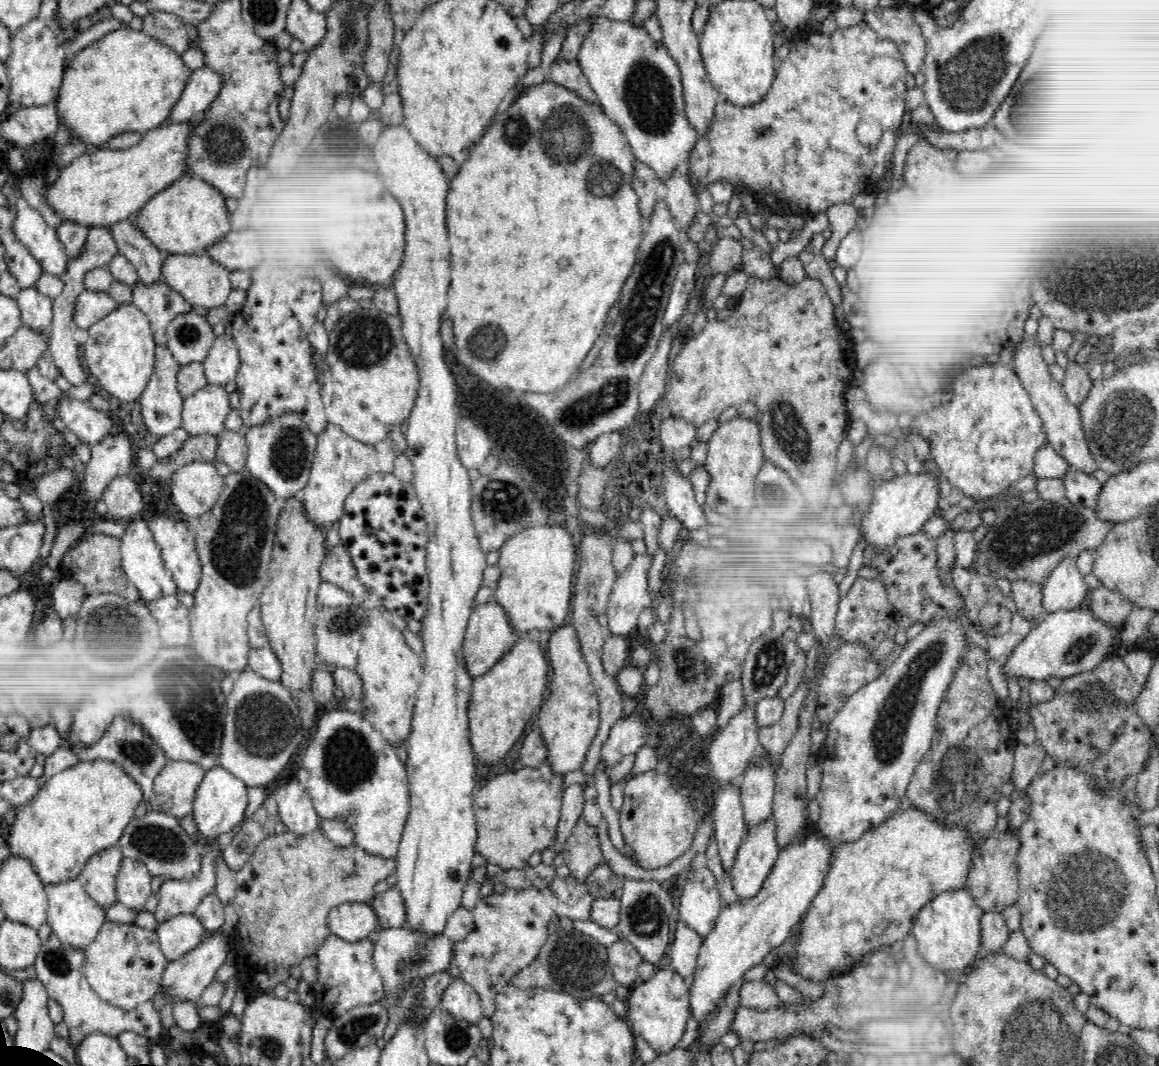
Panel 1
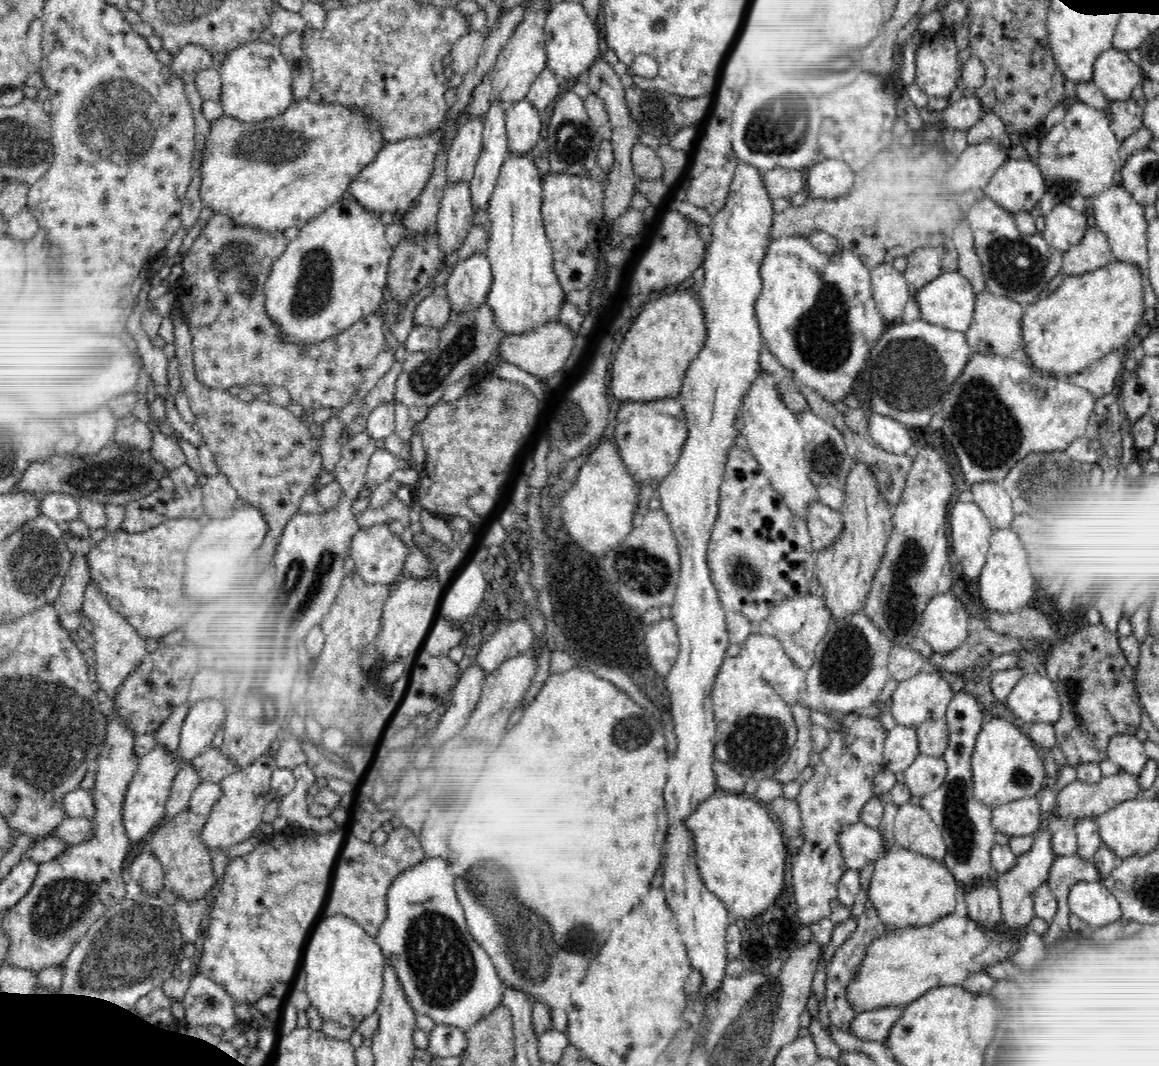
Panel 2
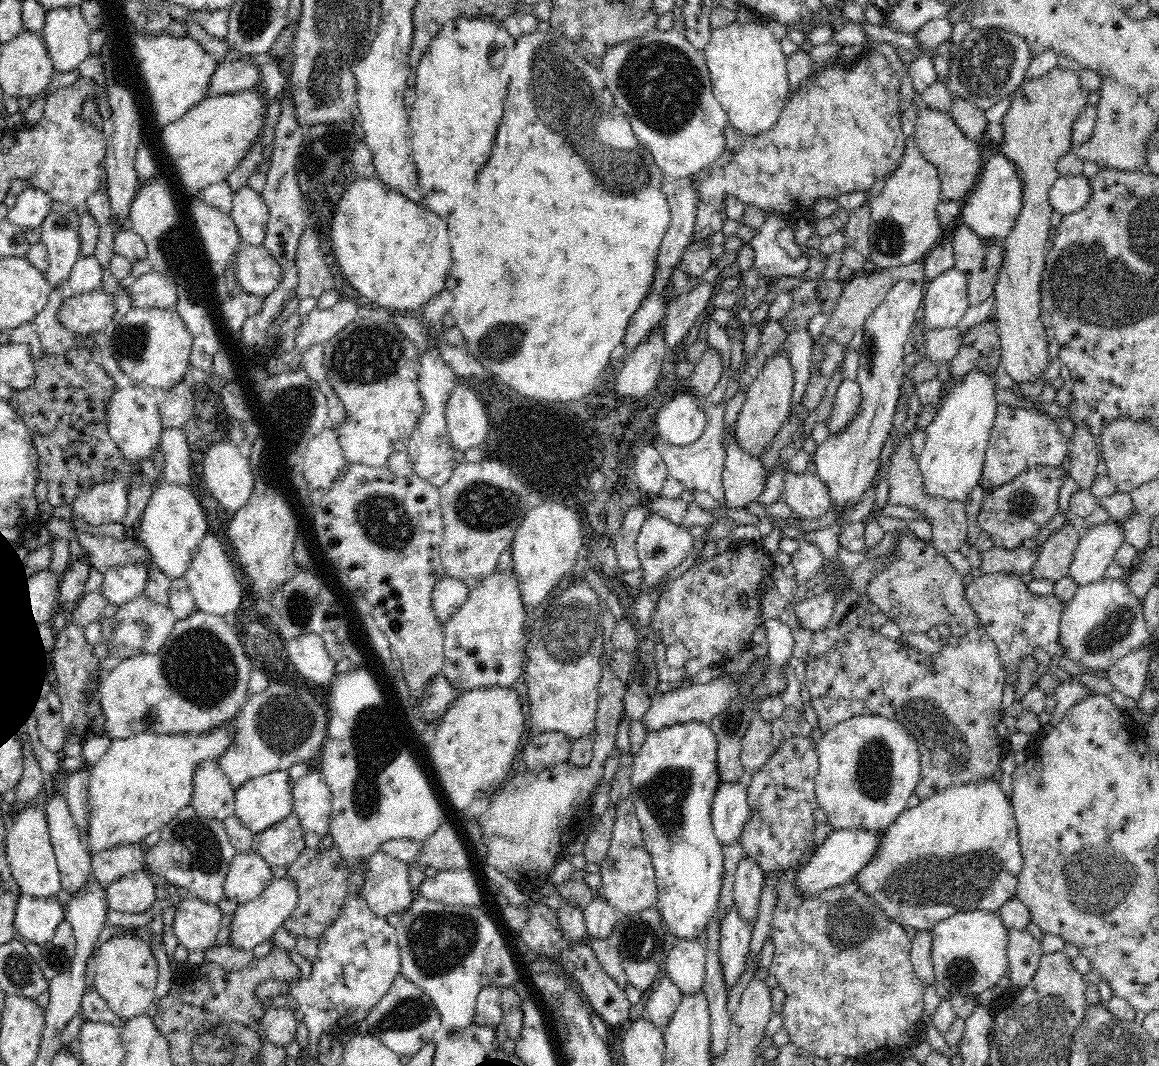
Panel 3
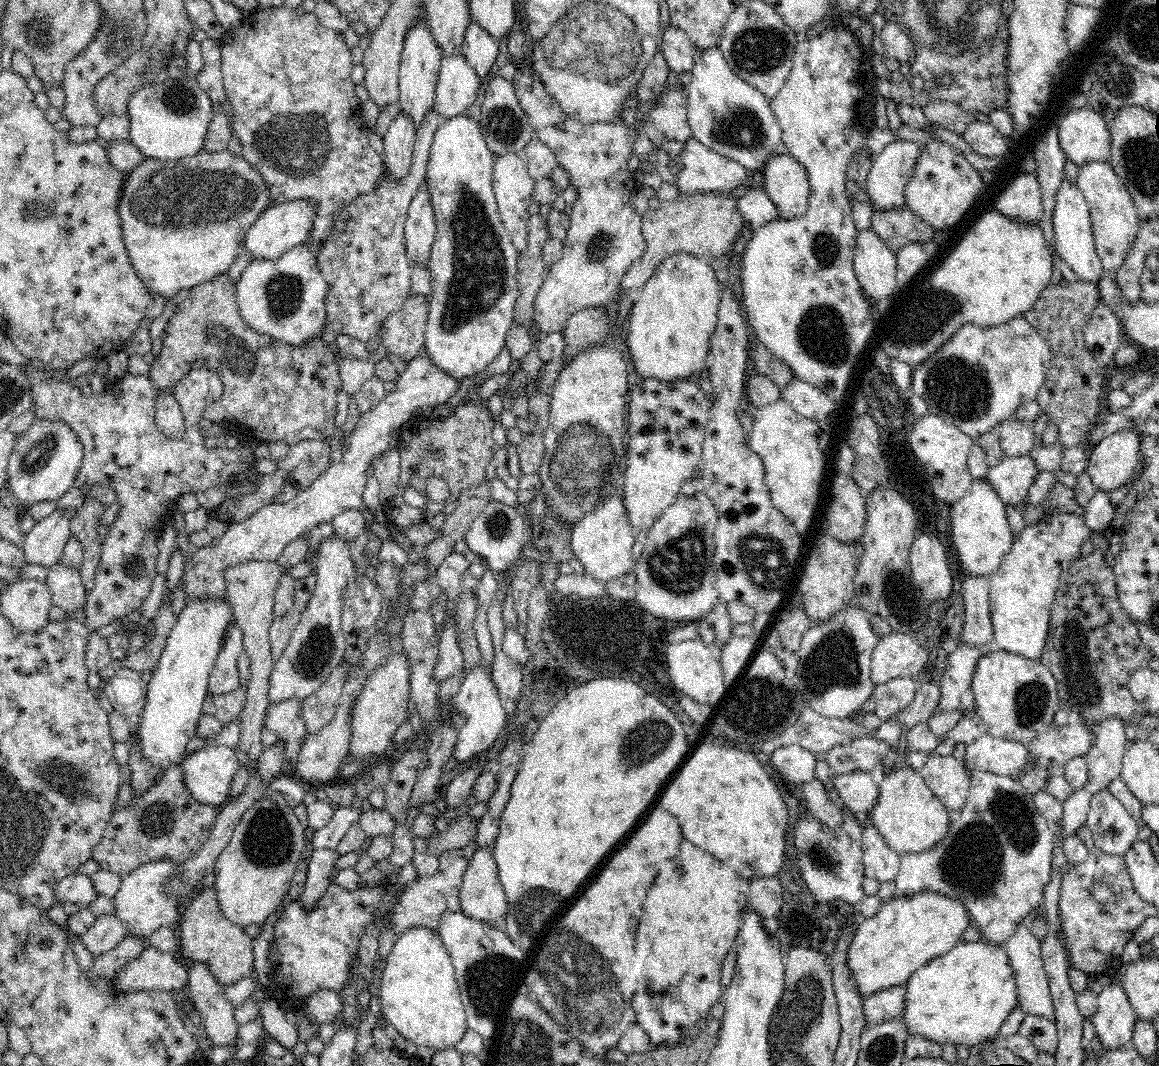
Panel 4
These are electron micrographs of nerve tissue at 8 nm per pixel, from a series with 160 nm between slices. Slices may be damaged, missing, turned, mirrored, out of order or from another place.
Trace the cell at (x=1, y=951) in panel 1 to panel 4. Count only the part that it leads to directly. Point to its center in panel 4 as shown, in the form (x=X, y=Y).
(x=1084, y=135)

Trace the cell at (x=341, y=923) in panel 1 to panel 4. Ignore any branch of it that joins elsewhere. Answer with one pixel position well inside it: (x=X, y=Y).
(x=785, y=179)

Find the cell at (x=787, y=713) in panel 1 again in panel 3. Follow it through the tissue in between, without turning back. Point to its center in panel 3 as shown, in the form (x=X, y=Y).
(x=757, y=743)

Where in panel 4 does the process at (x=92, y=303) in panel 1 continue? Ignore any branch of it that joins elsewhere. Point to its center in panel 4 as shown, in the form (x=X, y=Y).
(x=1007, y=757)

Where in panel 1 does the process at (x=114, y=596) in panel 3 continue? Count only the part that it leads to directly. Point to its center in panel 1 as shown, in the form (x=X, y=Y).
(x=68, y=595)

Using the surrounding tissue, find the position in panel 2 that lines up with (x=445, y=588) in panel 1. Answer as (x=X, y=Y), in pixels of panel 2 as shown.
(x=708, y=490)

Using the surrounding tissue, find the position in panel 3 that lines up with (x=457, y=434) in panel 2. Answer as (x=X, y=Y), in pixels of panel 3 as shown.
(x=729, y=625)

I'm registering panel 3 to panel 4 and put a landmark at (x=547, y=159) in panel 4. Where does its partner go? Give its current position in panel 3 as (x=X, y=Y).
(x=596, y=917)

